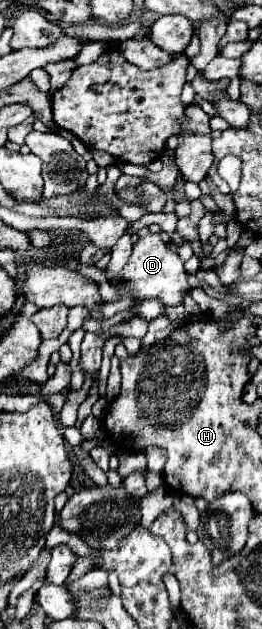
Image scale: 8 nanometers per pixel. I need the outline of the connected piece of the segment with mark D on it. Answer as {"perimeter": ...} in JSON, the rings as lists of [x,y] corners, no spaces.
{"perimeter":[[[146,234],[138,238],[134,244],[132,256],[126,262],[126,266],[120,272],[124,288],[136,298],[136,300],[148,300],[148,298],[160,298],[164,306],[176,306],[182,304],[184,292],[188,290],[186,282],[186,270],[184,262],[180,260],[178,254],[170,252],[166,248],[166,242],[158,234]]]}

